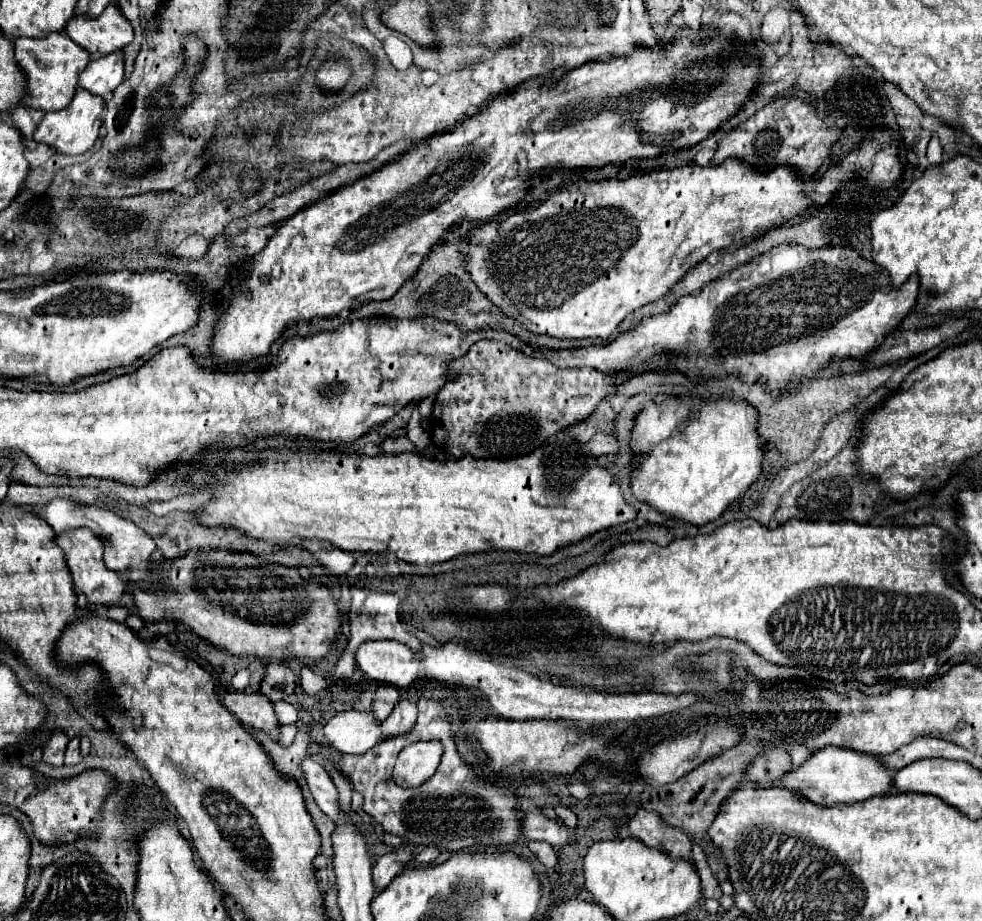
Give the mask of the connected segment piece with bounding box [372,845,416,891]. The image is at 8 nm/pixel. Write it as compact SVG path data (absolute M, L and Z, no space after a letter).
M406 845L406 847L400 847L398 851L394 853L386 853L382 855L376 865L374 865L374 871L372 871L372 877L374 877L374 885L376 889L384 889L388 887L388 883L406 867L406 863L414 857L414 849L416 845Z

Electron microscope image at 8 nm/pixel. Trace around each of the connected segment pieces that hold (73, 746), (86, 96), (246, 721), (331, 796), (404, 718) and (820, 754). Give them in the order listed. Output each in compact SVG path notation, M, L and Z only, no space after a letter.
M72 737L68 741L68 747L66 747L66 753L64 753L64 765L74 765L78 763L82 757L80 757L80 737Z
M78 89L76 95L74 95L74 99L72 99L72 103L64 111L56 111L56 113L46 113L44 115L44 119L36 127L34 139L38 143L50 145L58 153L66 153L66 155L86 153L96 143L96 139L100 135L104 107L106 107L106 103L104 103L102 97L92 95L86 89Z
M226 693L222 697L222 703L236 715L236 719L242 725L262 729L272 737L276 737L278 721L268 697L260 693Z
M306 759L302 763L302 771L306 775L306 781L310 785L310 791L314 795L314 801L318 803L318 807L330 817L330 819L338 819L342 815L342 809L338 805L338 789L330 777L330 773L316 763L314 759Z
M410 695L410 699L404 699L394 707L394 711L388 715L388 719L382 723L384 737L394 737L398 733L410 731L410 727L416 723L416 695Z
M830 745L812 753L800 767L782 775L778 783L788 791L806 797L816 805L836 805L836 803L848 805L848 803L870 799L874 795L890 793L892 777L894 775L890 775L890 771L886 771L886 767L882 767L876 757Z

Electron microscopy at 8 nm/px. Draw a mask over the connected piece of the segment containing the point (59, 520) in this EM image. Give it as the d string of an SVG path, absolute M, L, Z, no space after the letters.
M54 497L48 505L44 507L24 507L30 513L40 515L52 529L54 533L62 533L68 529L76 529L76 527L88 527L102 543L104 543L104 561L106 567L112 571L124 571L132 581L152 581L154 577L146 573L146 569L150 567L150 555L154 553L156 545L154 541L140 529L136 527L132 521L118 517L112 511L100 509L96 505L84 505L84 503L76 503L70 497Z

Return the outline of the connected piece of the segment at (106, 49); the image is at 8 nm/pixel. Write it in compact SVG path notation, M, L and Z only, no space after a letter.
M116 5L106 7L98 17L76 15L66 25L68 37L84 47L92 59L114 53L134 39L134 29L130 21L120 13Z

